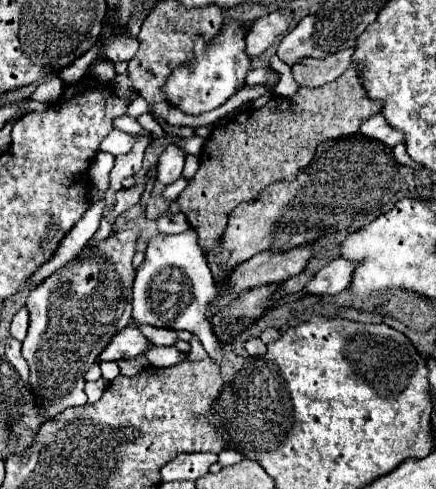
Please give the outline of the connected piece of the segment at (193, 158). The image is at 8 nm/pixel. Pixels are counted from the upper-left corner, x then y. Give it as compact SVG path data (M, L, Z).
M187 154L182 176L186 179L186 181L189 181L192 179L192 177L194 177L199 167L200 157L192 154Z

